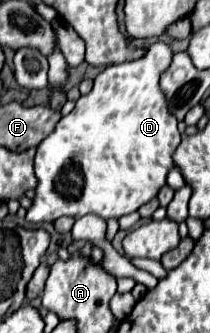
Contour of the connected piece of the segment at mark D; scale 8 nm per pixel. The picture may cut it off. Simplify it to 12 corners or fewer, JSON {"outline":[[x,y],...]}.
{"outline":[[166,43],[38,145],[30,223],[138,211],[180,143]]}

